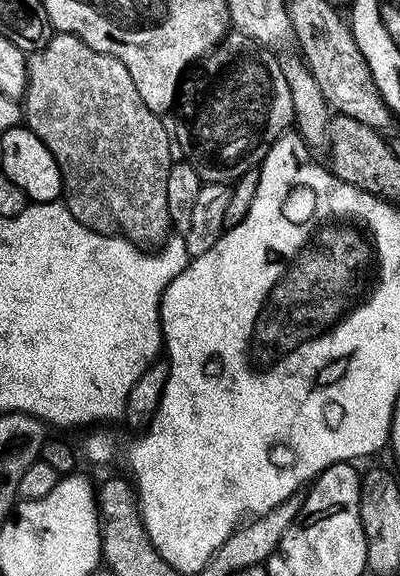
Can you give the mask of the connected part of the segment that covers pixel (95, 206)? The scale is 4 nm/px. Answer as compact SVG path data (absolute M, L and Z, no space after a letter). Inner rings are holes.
M52 34L45 49L27 55L27 93L21 100L21 115L25 126L37 133L45 141L45 149L53 153L53 161L61 169L61 199L82 225L97 234L119 236L147 249L162 244L172 234L165 185L169 185L173 160L166 122L141 101L141 93L137 93L124 63L85 45L75 35Z

